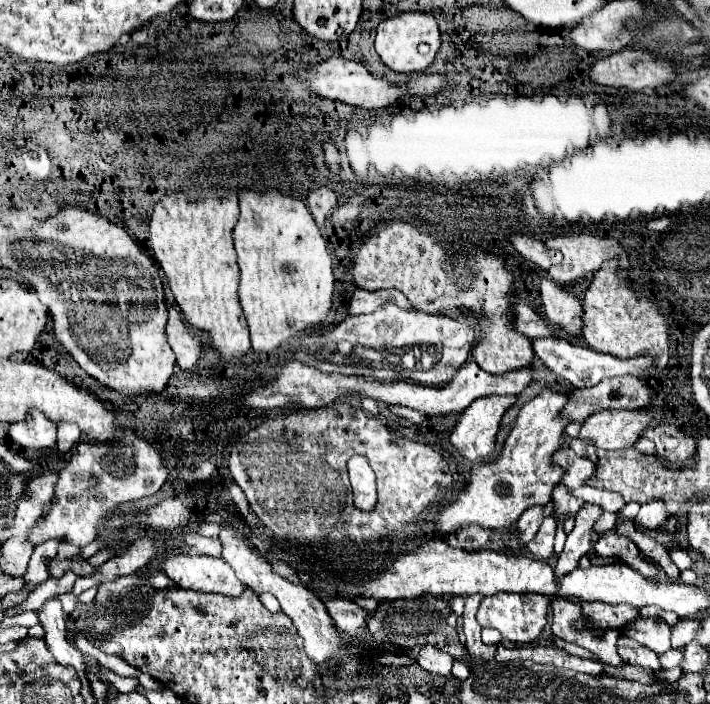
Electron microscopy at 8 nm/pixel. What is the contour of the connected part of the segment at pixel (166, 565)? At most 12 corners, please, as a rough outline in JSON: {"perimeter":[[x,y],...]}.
{"perimeter":[[171,554],[165,574],[185,590],[241,596],[221,558]]}

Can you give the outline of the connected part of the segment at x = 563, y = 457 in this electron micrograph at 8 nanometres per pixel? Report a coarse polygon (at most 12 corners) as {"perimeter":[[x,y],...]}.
{"perimeter":[[571,448],[557,452],[555,462],[567,470],[569,488],[585,486],[595,464]]}

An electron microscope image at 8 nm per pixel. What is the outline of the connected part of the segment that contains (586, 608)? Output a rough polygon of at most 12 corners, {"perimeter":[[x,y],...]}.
{"perimeter":[[583,602],[597,630],[621,628],[637,618],[633,606]]}

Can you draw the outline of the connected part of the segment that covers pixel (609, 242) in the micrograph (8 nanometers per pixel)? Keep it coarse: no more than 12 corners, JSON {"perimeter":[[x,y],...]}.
{"perimeter":[[559,234],[545,240],[563,254],[549,270],[559,284],[573,284],[609,258],[629,266],[615,238]]}

